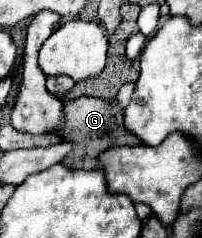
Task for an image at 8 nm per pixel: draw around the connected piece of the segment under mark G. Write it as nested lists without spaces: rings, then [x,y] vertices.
[[[81,96],[63,106],[65,124],[59,130],[51,130],[51,134],[61,136],[61,140],[71,142],[71,152],[63,158],[63,166],[71,170],[93,170],[97,166],[99,152],[105,152],[111,146],[137,146],[139,140],[125,130],[123,126],[123,108],[113,104],[111,100]]]

